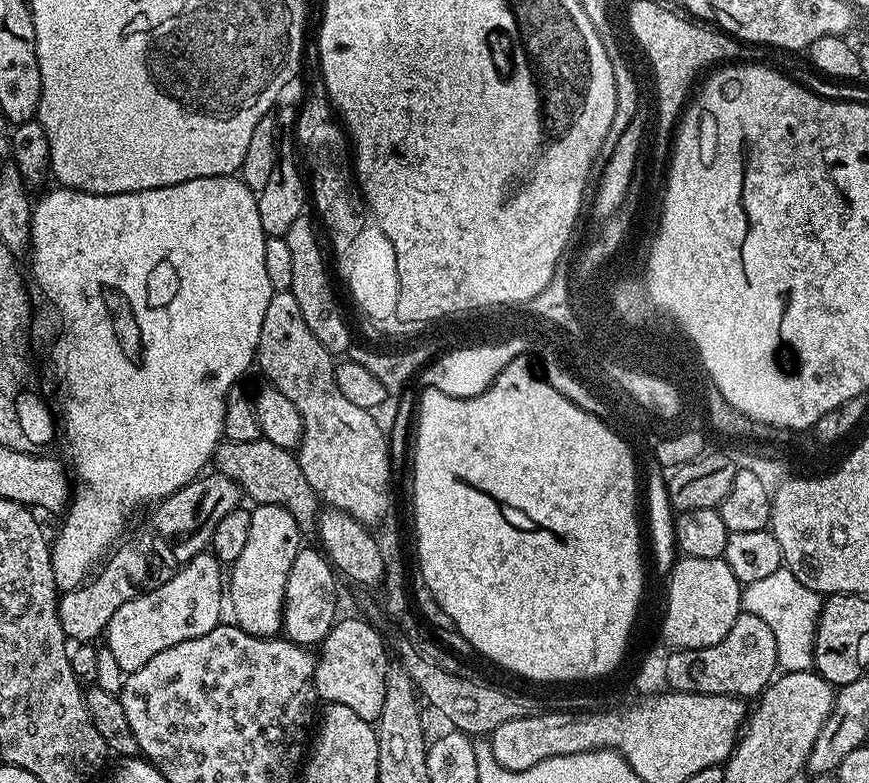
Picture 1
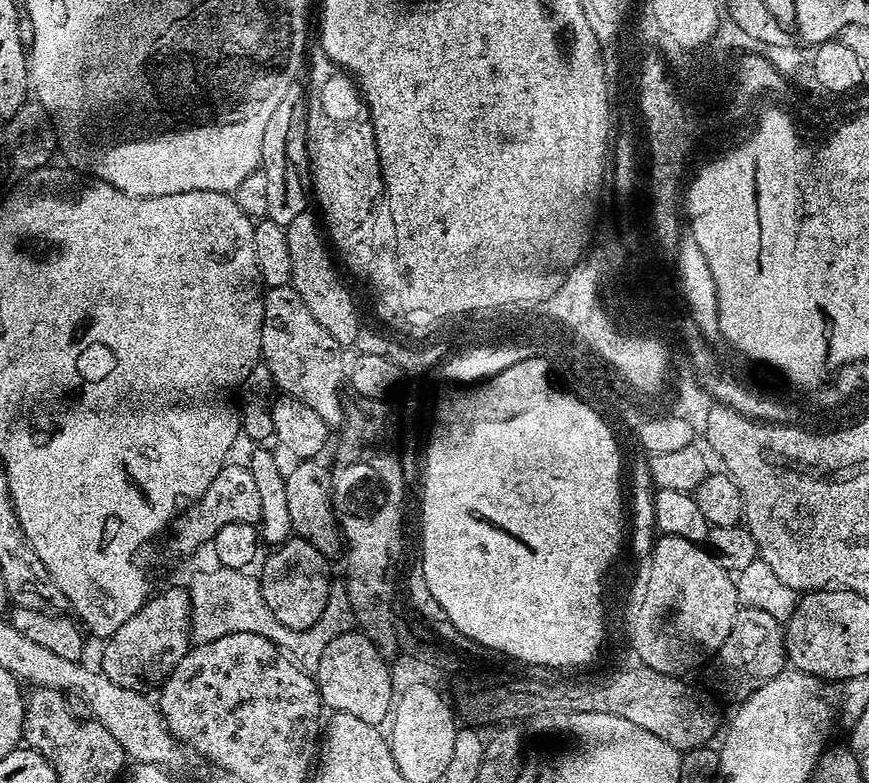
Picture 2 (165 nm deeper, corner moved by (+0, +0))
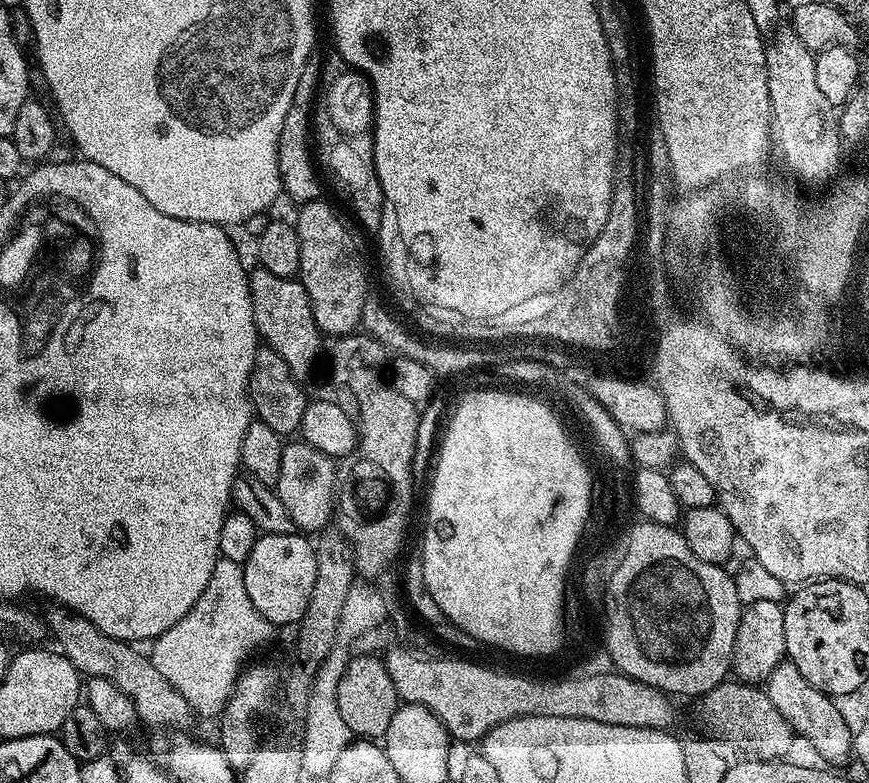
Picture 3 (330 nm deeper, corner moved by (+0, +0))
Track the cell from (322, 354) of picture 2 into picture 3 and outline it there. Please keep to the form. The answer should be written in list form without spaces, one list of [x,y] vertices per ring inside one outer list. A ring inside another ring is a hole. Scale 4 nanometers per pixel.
[[[259,266],[253,268],[248,277],[248,289],[252,295],[254,322],[259,339],[267,347],[282,354],[282,358],[291,366],[293,373],[310,371],[320,356],[322,333],[316,324],[306,290],[299,279],[278,278],[278,274],[270,274],[270,270]]]

